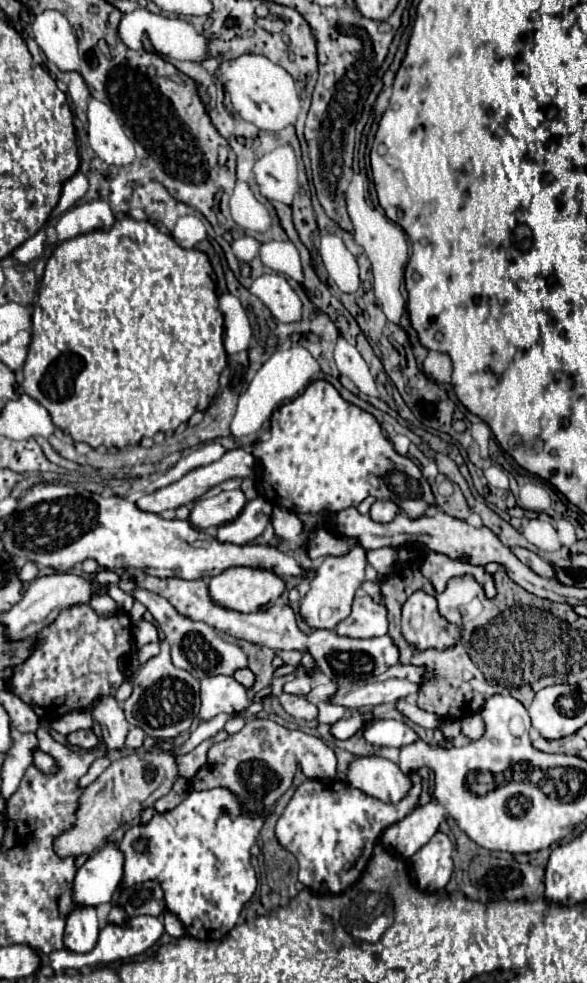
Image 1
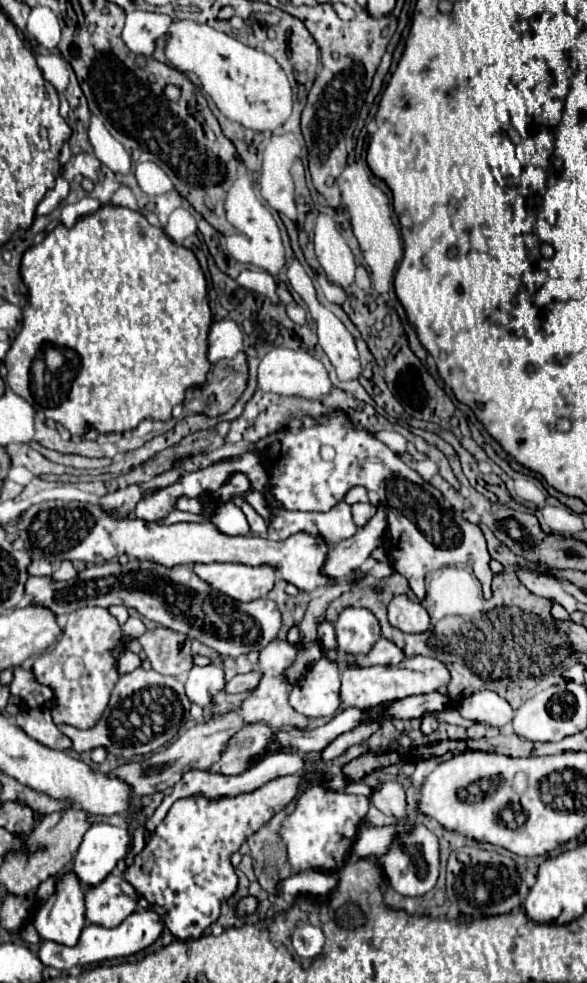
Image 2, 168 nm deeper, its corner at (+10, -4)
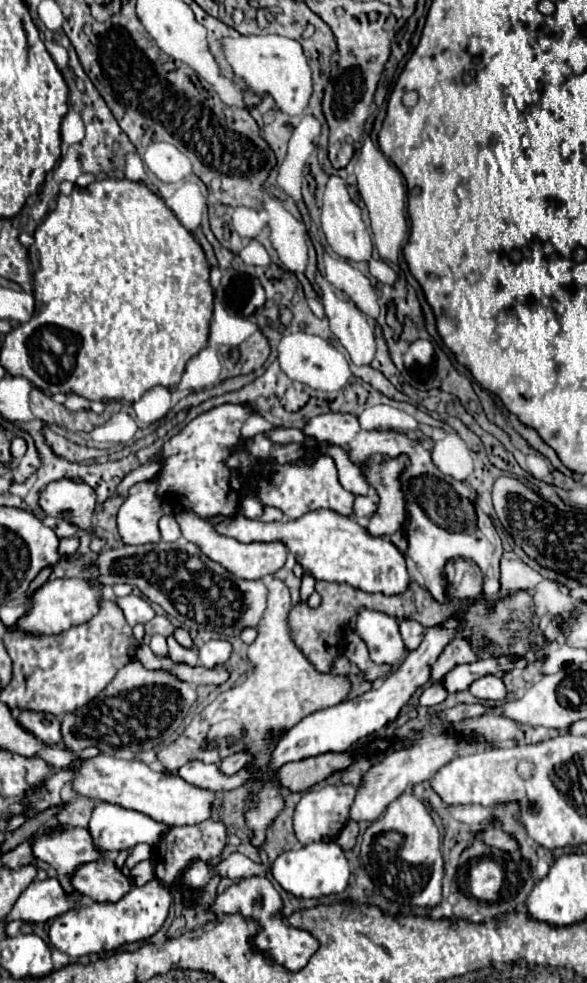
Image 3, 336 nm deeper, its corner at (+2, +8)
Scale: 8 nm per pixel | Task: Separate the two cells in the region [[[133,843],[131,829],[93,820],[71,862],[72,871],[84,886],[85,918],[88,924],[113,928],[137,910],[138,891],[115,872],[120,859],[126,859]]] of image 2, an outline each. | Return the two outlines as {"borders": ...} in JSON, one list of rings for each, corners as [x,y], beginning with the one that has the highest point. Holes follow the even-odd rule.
{"borders":[[[[93,820],[71,862],[72,871],[74,871],[78,881],[81,881],[84,888],[100,884],[109,874],[115,873],[115,866],[120,859],[126,859],[132,843],[131,829]]],[[[115,872],[100,884],[84,888],[85,918],[88,924],[113,928],[137,910],[138,891]]]]}

